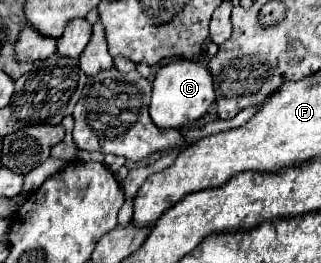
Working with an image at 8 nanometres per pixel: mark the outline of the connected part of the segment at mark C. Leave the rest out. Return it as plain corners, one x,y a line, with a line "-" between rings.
179,59
179,61
163,65
155,73
149,113
151,113
151,119
157,127
161,127
161,129
171,129
171,127
181,129
185,125
191,125
193,121
201,119
213,103
215,103
213,77
201,61

